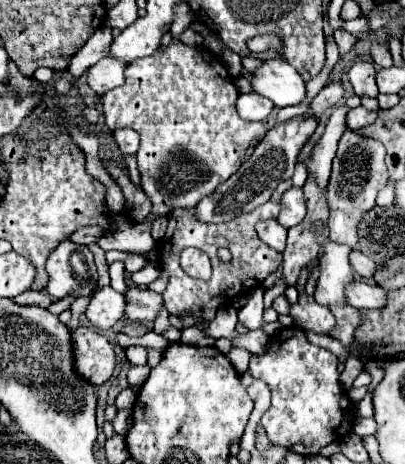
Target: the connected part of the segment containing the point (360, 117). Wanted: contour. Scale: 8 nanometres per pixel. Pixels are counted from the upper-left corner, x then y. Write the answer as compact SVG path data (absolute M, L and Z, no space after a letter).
M356 107L348 111L348 119L346 119L346 127L348 129L362 129L370 123L374 123L374 119L378 117L376 111L368 111L364 107Z

